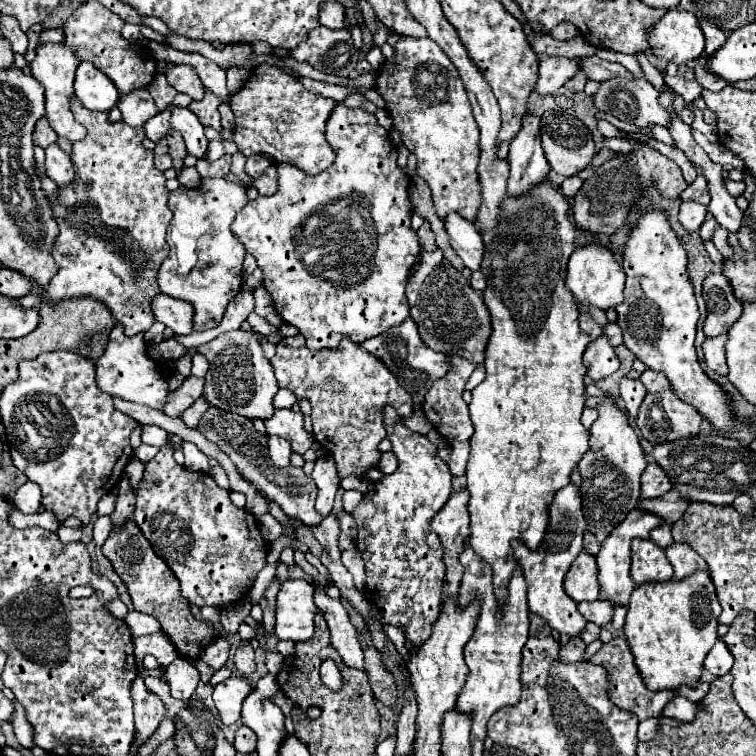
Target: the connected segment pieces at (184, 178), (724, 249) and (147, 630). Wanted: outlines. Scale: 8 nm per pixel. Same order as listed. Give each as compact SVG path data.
M184 167L178 181L184 185L184 187L200 187L202 185L202 177L200 173L196 171L196 167Z
M718 227L718 229L716 229L716 233L714 233L714 237L712 237L712 243L716 245L716 249L718 249L726 259L732 257L734 249L728 245L728 231L726 231L724 227Z
M130 611L130 613L126 615L126 619L124 619L124 621L126 621L126 625L128 625L128 629L130 630L133 638L158 633L158 629L160 629L160 633L162 633L160 621L158 621L156 617L144 615L144 613L140 613L140 611Z

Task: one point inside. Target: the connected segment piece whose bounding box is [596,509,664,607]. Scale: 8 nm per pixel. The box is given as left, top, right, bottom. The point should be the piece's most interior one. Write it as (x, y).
(613, 560)

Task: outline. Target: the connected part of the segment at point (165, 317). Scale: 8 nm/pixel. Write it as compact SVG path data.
M160 293L152 299L152 311L156 321L170 327L176 335L190 335L194 331L194 307L188 301L172 299Z

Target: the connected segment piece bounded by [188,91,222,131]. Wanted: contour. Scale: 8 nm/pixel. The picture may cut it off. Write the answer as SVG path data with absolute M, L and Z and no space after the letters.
M206 91L204 99L192 101L188 107L196 113L196 117L200 119L200 123L202 123L204 127L212 127L212 129L216 129L216 131L222 131L218 105L220 105L220 101L216 101L216 97L212 97L212 93Z

